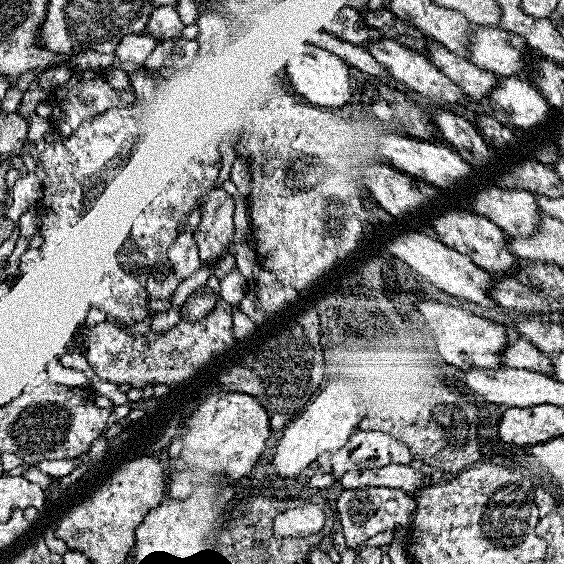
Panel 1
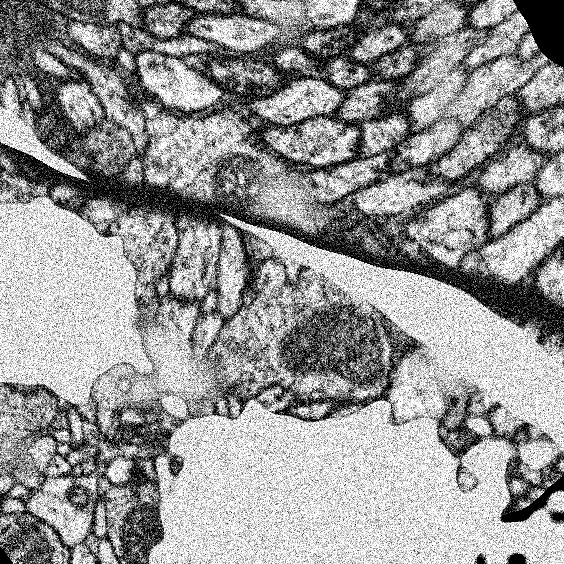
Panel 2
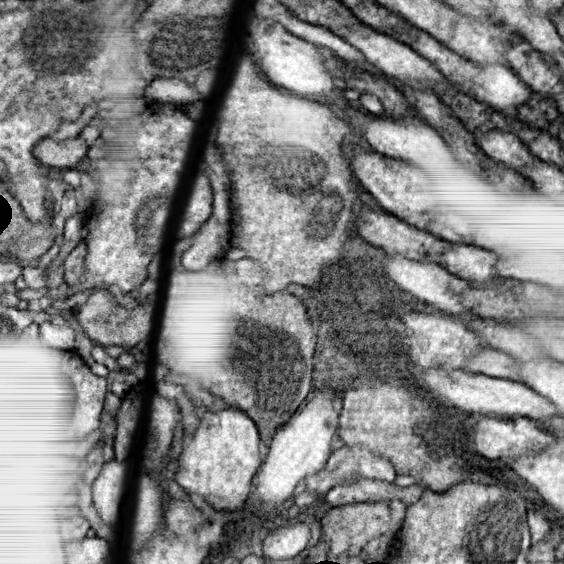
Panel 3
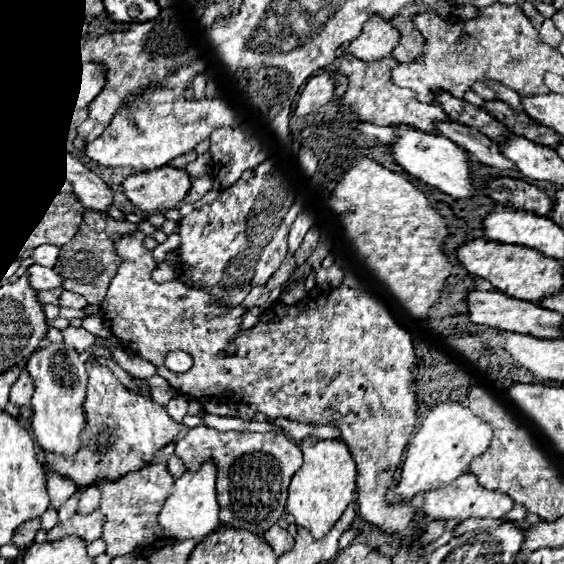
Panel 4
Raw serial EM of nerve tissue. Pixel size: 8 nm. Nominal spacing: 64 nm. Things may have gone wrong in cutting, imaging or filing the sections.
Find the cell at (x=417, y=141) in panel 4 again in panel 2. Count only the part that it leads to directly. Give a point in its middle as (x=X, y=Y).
(x=174, y=83)

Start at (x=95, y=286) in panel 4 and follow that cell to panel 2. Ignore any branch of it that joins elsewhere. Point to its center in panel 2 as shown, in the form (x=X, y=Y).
(x=5, y=414)

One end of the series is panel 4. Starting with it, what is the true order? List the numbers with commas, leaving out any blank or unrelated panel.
4, 1, 3, 2

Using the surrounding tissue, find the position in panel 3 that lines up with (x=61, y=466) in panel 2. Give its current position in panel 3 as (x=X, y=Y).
(x=8, y=292)

